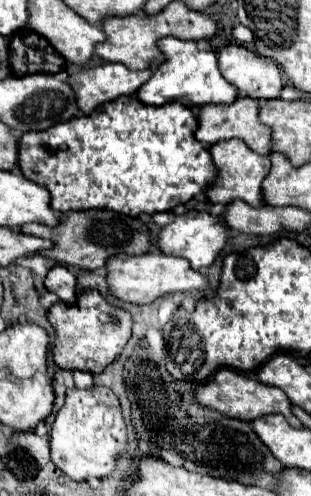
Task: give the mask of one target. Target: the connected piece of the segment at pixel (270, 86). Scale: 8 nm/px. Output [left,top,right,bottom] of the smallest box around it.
[216,44,282,100]

